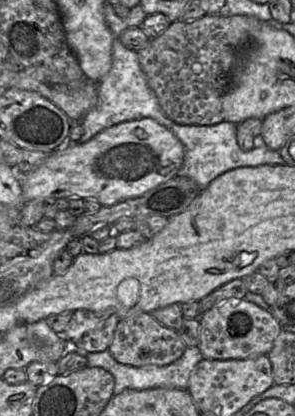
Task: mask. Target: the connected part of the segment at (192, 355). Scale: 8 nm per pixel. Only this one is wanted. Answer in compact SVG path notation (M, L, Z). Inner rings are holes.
M197 346L185 348L182 356L166 366L144 365L140 367L129 366L117 362L108 350L102 352L86 353L87 367L100 367L114 377L113 394L118 395L125 389L147 390L154 388L187 389L192 369L200 362L203 355Z

